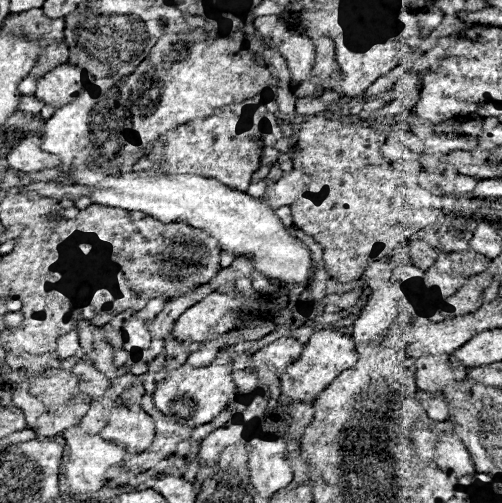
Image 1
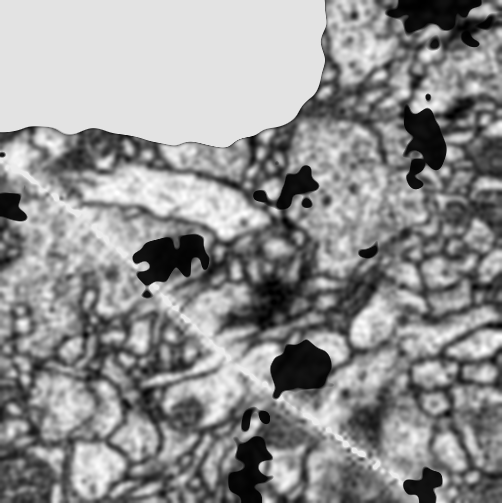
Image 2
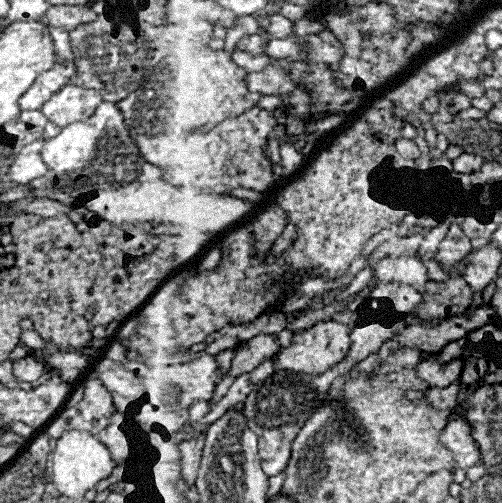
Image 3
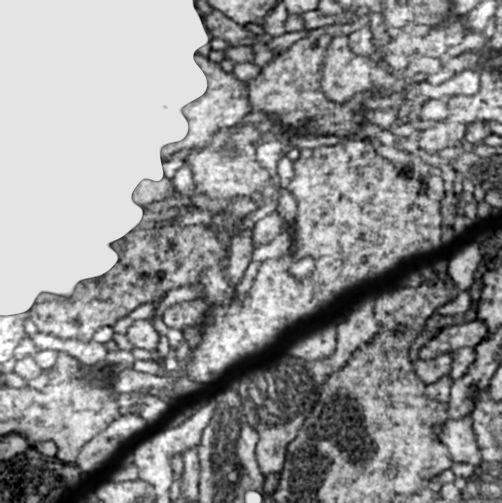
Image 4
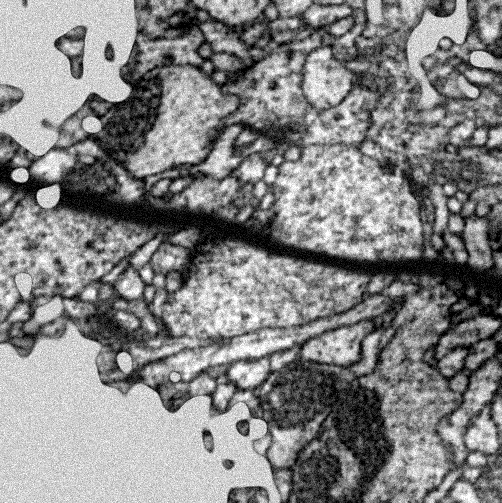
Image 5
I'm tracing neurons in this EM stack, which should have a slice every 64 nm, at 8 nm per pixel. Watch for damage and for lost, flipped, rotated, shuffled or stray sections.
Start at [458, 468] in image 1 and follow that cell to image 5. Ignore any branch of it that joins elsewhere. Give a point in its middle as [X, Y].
[482, 436]

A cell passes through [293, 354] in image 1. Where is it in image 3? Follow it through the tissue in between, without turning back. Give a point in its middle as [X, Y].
[262, 347]

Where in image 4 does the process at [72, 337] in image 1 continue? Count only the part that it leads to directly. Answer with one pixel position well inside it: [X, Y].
[44, 359]

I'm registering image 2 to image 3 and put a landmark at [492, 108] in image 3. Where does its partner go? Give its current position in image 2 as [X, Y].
[499, 123]

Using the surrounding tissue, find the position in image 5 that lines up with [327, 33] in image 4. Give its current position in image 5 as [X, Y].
[316, 37]

